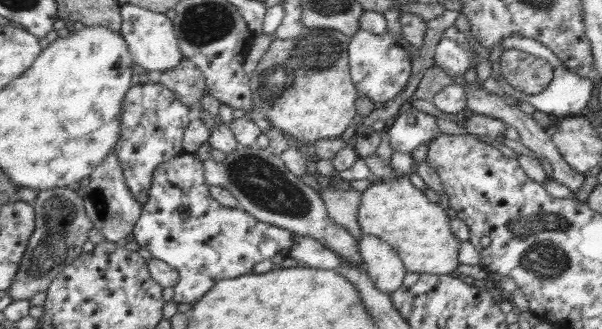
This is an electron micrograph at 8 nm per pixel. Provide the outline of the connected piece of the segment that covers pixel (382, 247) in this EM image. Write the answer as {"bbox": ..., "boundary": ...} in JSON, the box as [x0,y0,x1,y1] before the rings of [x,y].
{"bbox":[359,234,407,294],"boundary":[[[366,234],[359,241],[359,252],[365,271],[382,293],[392,294],[403,284],[407,271],[390,244]]]}

